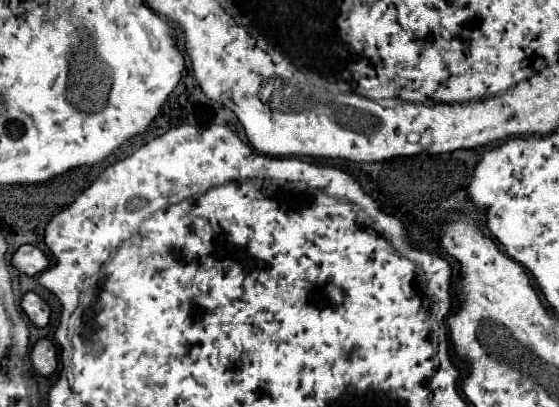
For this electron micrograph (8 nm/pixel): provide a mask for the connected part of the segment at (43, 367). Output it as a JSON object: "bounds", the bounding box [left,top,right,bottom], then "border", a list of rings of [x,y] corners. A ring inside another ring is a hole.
{"bounds":[31,339,59,375],"border":[[[39,339],[35,345],[33,345],[33,351],[31,351],[31,361],[33,361],[33,367],[39,375],[53,375],[59,367],[59,357],[57,357],[57,347],[49,341],[49,339]]]}

